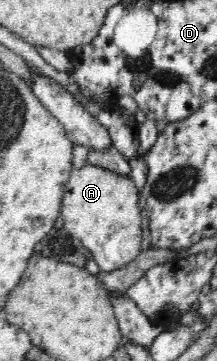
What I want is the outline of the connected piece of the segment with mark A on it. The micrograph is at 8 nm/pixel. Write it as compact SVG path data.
M88 163L74 169L65 185L60 215L62 229L92 251L92 259L101 271L116 271L142 251L142 209L138 205L138 189L130 176Z

